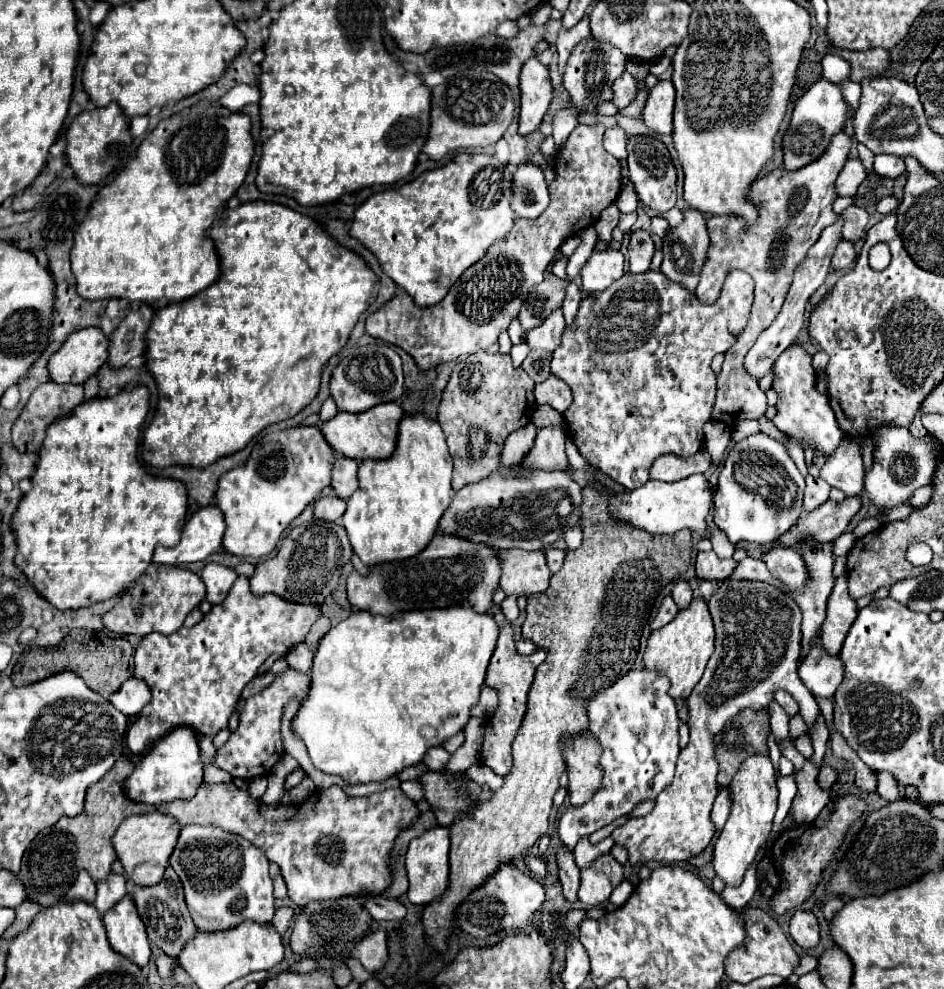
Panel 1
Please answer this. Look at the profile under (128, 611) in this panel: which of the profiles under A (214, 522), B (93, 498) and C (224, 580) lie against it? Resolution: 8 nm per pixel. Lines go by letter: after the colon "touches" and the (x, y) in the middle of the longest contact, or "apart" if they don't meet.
A: touches (169, 565)
B: touches (129, 586)
C: touches (203, 583)

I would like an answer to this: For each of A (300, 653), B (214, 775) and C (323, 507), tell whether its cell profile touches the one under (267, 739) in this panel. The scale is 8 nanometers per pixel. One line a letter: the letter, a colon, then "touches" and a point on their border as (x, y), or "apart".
A: touches (298, 669)
B: touches (223, 769)
C: apart

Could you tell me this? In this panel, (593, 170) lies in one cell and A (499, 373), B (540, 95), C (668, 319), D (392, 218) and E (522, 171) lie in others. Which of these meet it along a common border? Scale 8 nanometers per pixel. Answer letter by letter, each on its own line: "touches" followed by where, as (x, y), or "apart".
A: touches (469, 354)
B: apart
C: apart
D: touches (458, 277)
E: touches (542, 211)

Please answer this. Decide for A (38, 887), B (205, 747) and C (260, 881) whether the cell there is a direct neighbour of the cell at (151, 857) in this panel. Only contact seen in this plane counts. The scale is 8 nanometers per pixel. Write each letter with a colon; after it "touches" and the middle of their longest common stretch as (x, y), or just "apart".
A: touches (120, 824)
B: apart
C: touches (174, 845)

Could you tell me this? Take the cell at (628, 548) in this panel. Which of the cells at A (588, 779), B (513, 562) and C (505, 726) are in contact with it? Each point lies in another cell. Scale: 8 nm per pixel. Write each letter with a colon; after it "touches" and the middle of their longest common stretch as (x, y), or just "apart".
A: touches (559, 745)
B: touches (545, 590)
C: touches (525, 709)

